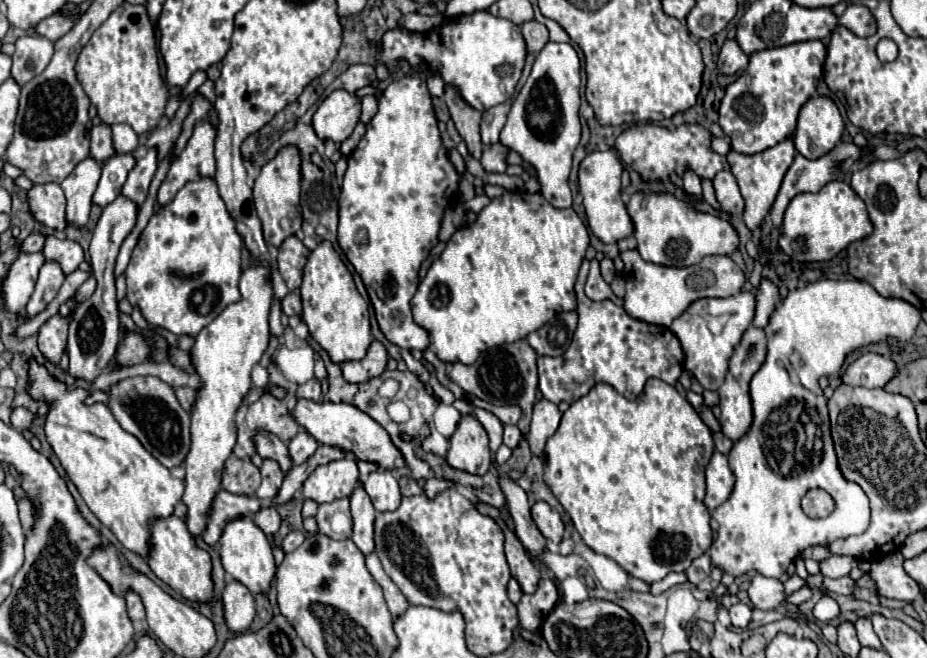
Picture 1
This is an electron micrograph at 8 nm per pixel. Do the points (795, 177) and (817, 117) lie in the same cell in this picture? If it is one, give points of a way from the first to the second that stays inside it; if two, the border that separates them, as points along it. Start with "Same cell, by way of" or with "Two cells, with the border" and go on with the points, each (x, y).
Two cells, with the border (797, 153), (810, 160), (815, 160), (830, 152), (834, 146), (839, 144), (839, 141), (843, 140)

